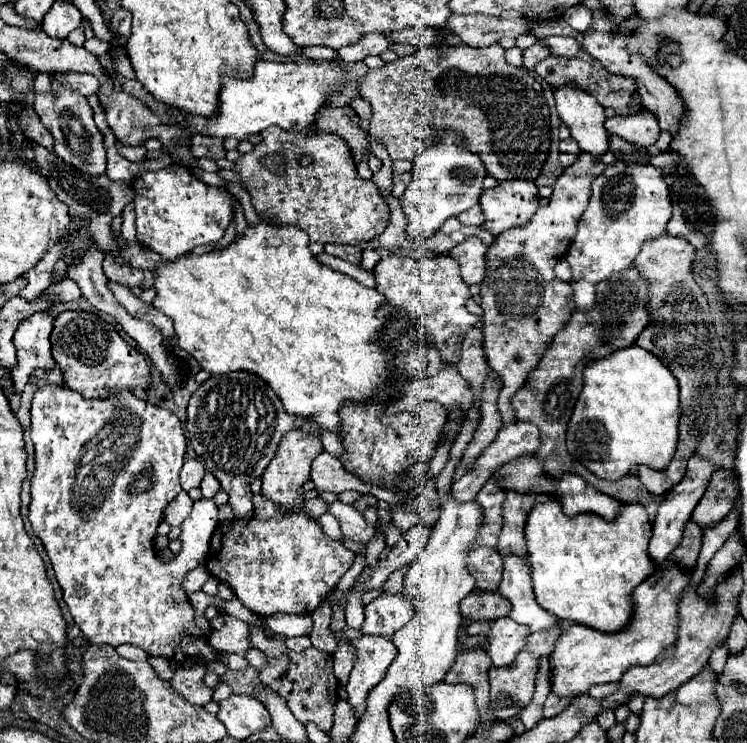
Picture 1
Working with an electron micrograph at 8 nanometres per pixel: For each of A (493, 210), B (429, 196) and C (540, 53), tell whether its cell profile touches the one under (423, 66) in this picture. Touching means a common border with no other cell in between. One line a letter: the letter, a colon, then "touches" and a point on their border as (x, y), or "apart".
A: touches (517, 178)
B: touches (464, 144)
C: touches (527, 69)

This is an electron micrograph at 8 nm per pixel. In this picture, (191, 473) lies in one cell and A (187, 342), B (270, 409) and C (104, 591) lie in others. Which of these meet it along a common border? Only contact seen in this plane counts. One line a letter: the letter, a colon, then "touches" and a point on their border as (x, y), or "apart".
A: apart
B: touches (203, 463)
C: touches (179, 474)

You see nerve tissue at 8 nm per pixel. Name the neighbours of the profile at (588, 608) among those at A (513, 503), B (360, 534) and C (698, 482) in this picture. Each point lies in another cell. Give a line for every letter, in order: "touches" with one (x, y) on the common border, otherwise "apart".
A: touches (526, 522)
B: apart
C: touches (647, 547)

